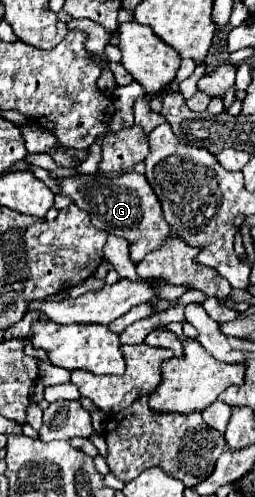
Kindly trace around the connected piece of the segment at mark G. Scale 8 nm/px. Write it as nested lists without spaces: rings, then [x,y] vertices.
[[[137,172],[121,174],[121,176],[79,174],[69,178],[59,178],[57,182],[65,196],[69,196],[81,210],[87,210],[95,228],[107,230],[109,234],[121,236],[129,242],[133,264],[139,264],[143,256],[161,248],[165,240],[171,236],[171,226],[163,220],[161,204],[143,174]]]

